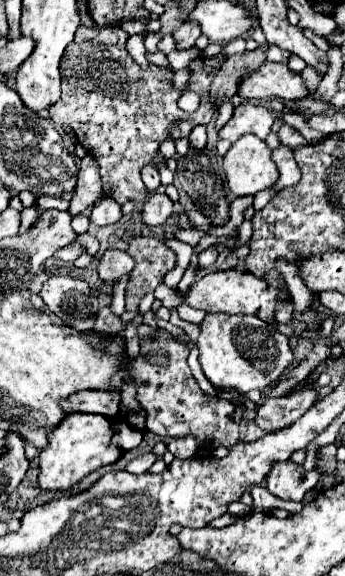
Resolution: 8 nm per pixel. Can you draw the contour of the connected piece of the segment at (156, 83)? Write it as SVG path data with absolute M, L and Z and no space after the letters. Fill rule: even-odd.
M80 26L74 42L64 50L60 62L62 96L48 108L48 114L56 124L70 126L74 130L78 142L100 166L102 188L110 190L110 196L116 202L124 204L126 200L134 200L140 204L148 198L140 170L146 164L158 166L156 154L160 142L168 138L186 138L194 126L206 126L212 120L216 106L210 98L210 84L228 56L200 56L190 62L192 74L188 90L196 92L202 102L194 114L186 114L176 106L182 92L174 88L172 68L158 66L158 72L124 72L124 64L130 60L126 40L128 34L120 26ZM166 76L170 76L170 80ZM174 122L178 122L176 128L172 128Z

